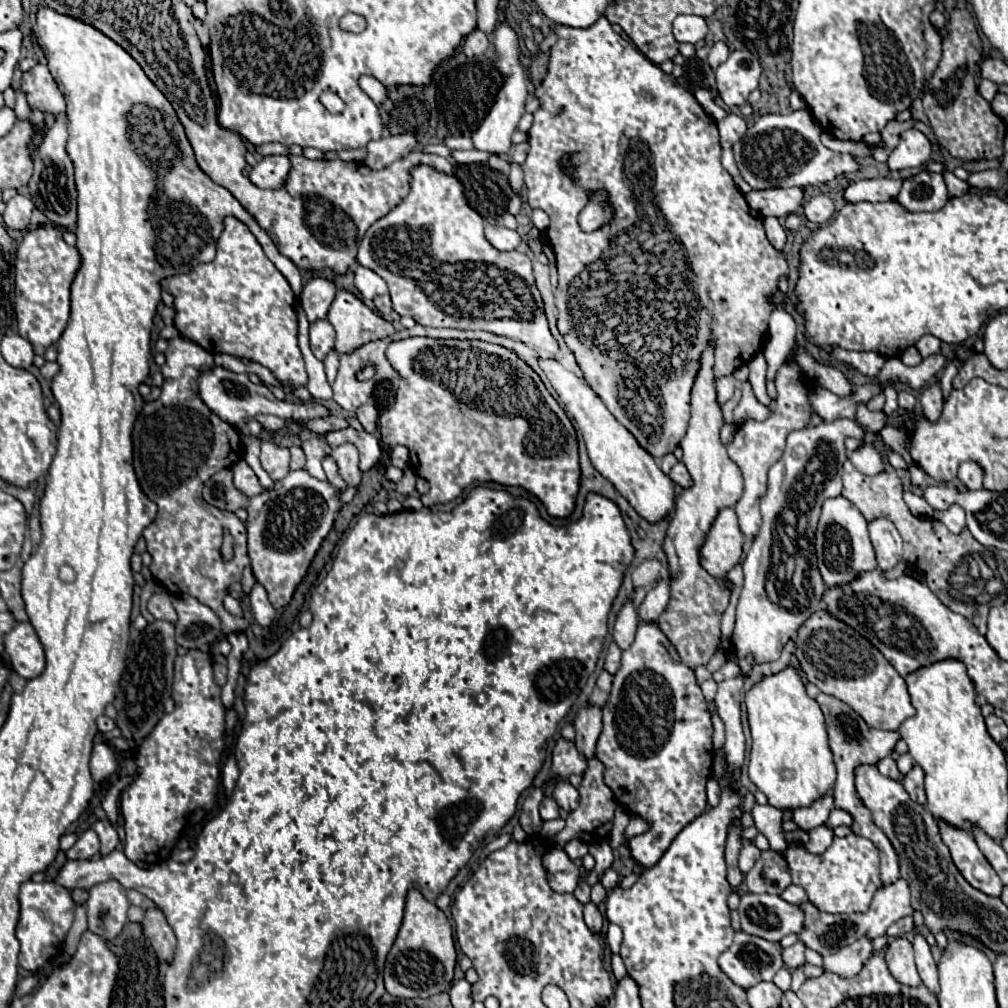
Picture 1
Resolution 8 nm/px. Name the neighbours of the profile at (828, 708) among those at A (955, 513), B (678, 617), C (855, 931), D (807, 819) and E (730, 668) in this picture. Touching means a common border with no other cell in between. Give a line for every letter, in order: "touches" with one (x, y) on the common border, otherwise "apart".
A: apart
B: apart
C: touches (891, 882)
D: touches (833, 799)
E: apart

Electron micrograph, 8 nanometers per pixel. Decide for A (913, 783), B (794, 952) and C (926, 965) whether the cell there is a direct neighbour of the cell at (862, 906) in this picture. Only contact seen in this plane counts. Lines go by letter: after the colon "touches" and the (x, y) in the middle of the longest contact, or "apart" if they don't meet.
A: apart
B: apart
C: apart

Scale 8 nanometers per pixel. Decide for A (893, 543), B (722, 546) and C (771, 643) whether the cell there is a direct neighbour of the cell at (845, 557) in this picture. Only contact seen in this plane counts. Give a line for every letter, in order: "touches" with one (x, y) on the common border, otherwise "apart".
A: touches (871, 544)
B: apart
C: touches (814, 539)

